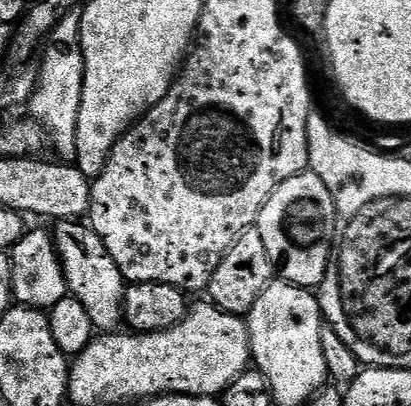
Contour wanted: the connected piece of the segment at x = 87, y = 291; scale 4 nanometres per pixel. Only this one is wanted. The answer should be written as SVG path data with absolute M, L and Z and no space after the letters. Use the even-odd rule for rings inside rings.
M62 220L53 227L54 245L58 247L58 257L66 273L66 289L92 316L95 331L114 332L124 322L124 299L127 283L122 277L116 260L104 248L104 240L89 225L78 220Z

